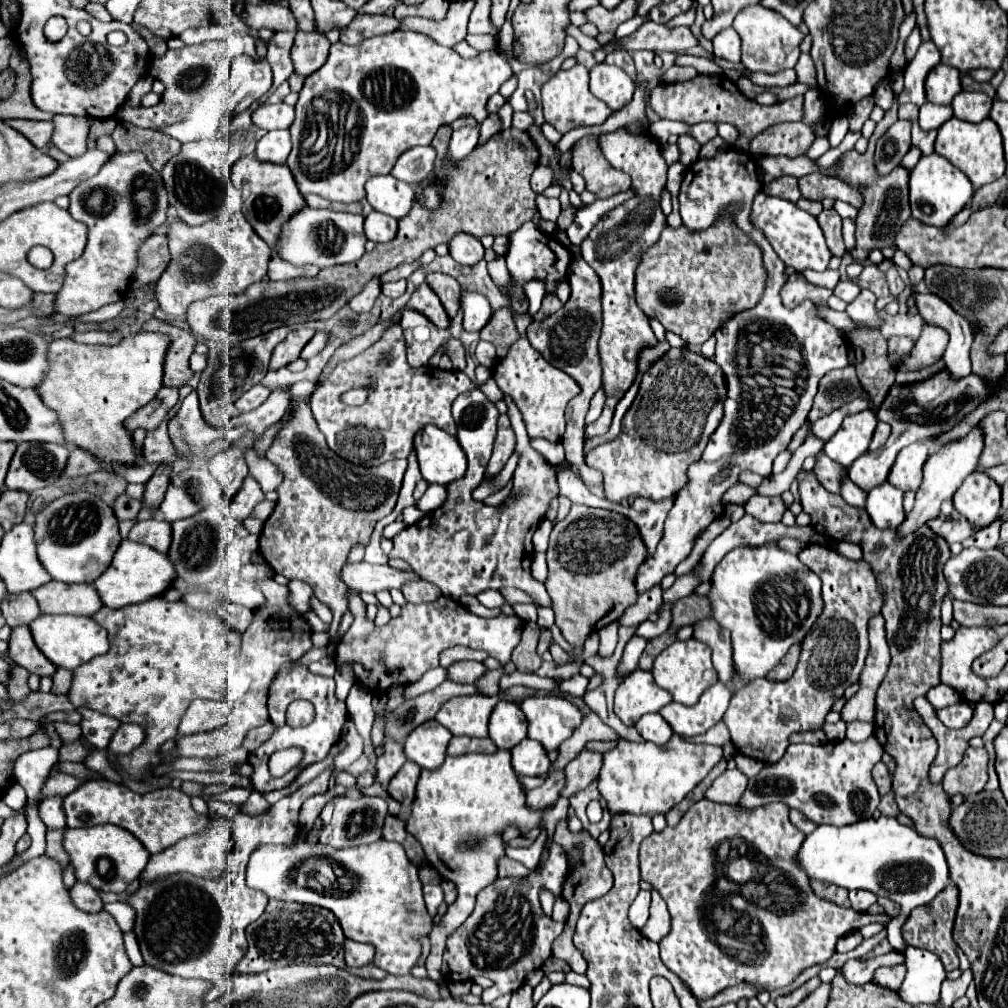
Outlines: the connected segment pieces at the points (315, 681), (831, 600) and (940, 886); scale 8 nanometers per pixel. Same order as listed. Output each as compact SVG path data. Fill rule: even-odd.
M286 662L282 664L282 668L276 672L272 684L268 686L268 712L270 712L270 720L276 724L276 732L272 734L272 738L268 742L264 742L260 748L256 748L254 752L248 754L248 764L254 768L250 780L252 780L252 788L260 794L264 792L270 792L270 790L278 790L278 788L284 788L288 786L296 776L298 772L312 764L312 762L318 762L322 760L330 748L338 742L338 738L342 736L342 726L348 718L348 710L344 706L344 702L336 700L334 696L334 678L326 678L326 676L318 676L318 674L312 674L308 670L308 666L300 664L300 662ZM296 698L306 698L314 704L314 720L304 726L304 728L290 728L286 724L286 708L290 702L294 702ZM292 746L298 746L304 750L304 758L298 766L294 766L288 774L284 774L282 778L274 778L268 770L268 760L274 752L278 750L284 750L284 748L292 748Z
M810 544L798 558L822 578L824 596L824 612L802 642L798 668L786 682L752 680L732 694L730 708L724 714L736 750L764 764L774 764L784 756L790 734L824 726L824 718L836 702L836 692L844 692L846 686L860 678L868 654L868 620L880 614L884 606L884 594L870 564L864 562L852 568L848 560L818 544Z
M880 816L878 820L868 818L868 820L860 820L860 822L856 822L852 826L844 826L844 828L832 828L832 826L822 824L810 836L806 836L806 840L800 848L798 864L804 866L804 870L808 872L808 876L812 880L826 880L826 882L832 882L846 890L862 888L862 890L874 892L876 896L886 896L886 898L894 900L896 904L900 904L900 914L887 925L887 939L893 948L900 952L906 948L901 928L908 918L908 914L916 906L932 902L936 898L936 894L942 892L950 882L948 864L946 864L946 858L944 858L944 852L942 852L938 840L920 836L914 828L902 826L894 816Z

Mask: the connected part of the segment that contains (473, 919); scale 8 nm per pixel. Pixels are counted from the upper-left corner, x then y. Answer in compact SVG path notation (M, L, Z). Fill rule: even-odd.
M556 842L544 844L544 848L548 848L546 862L530 870L526 878L498 878L488 888L480 890L474 912L446 940L442 964L444 980L472 980L476 976L490 978L494 984L484 990L484 1004L492 1004L502 994L516 992L524 984L526 974L540 968L550 958L550 946L562 934L564 924L554 922L542 912L538 896L542 890L550 890L554 896L562 894L562 886L568 874L566 852ZM476 956L488 960L476 960Z

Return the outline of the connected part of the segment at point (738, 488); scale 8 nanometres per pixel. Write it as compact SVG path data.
M734 484L724 494L724 504L744 504L752 496L754 496L754 488L750 488L746 484Z

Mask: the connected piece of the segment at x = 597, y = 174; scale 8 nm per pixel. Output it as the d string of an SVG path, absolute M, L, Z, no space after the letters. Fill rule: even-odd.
M584 136L574 144L572 168L586 180L586 190L598 198L608 198L632 186L632 178L622 170L614 170L604 158L598 138Z

